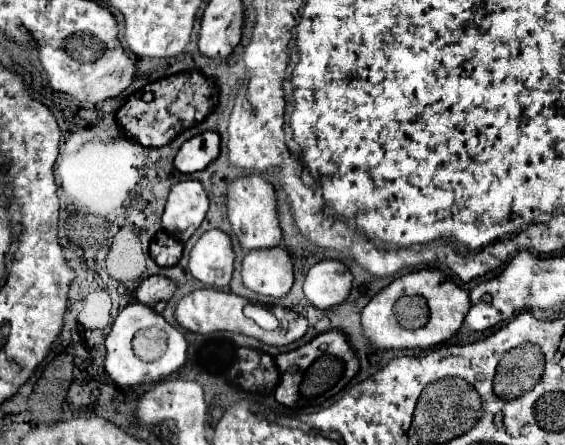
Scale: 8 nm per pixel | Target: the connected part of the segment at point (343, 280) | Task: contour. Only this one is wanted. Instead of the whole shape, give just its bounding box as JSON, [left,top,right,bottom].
[303,260,351,308]

